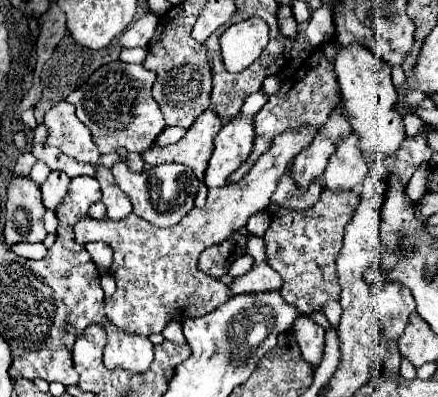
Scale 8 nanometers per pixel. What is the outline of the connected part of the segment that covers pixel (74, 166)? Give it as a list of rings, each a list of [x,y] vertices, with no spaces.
[[[38,125],[38,127],[32,131],[32,151],[36,153],[36,159],[48,163],[50,169],[60,169],[60,171],[68,173],[70,177],[78,177],[78,175],[96,177],[96,175],[94,175],[96,169],[94,169],[92,165],[80,163],[80,161],[64,155],[60,149],[46,145],[46,143],[44,143],[46,137],[48,137],[46,125]]]

